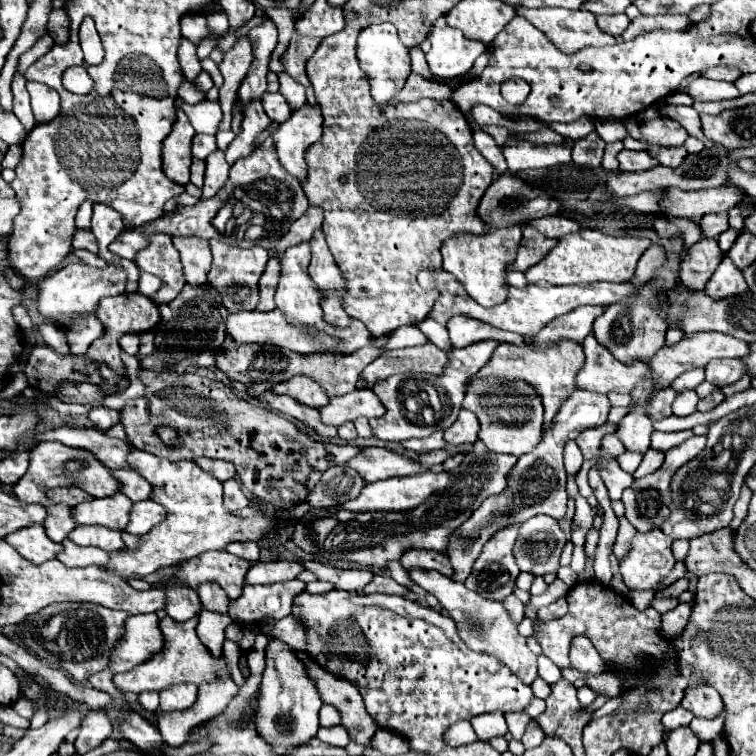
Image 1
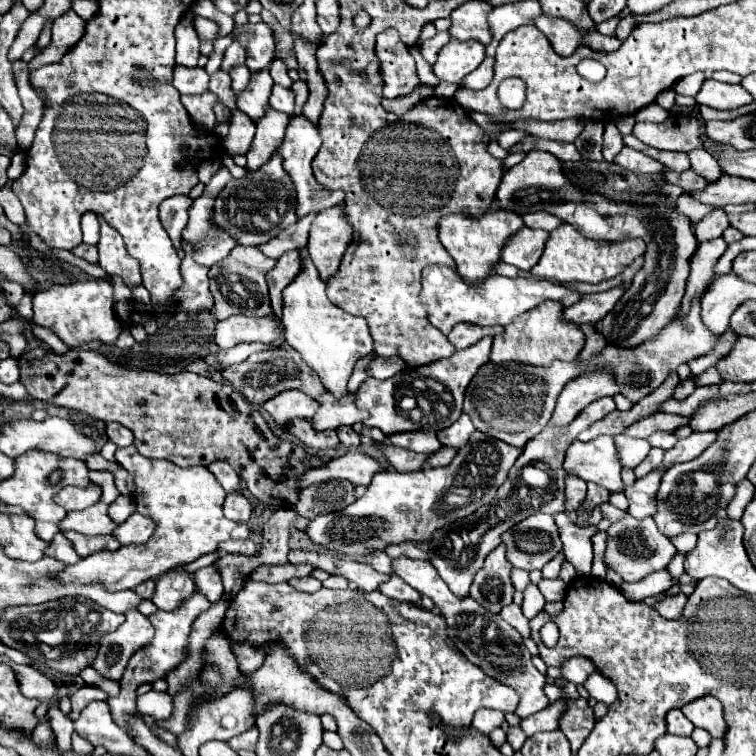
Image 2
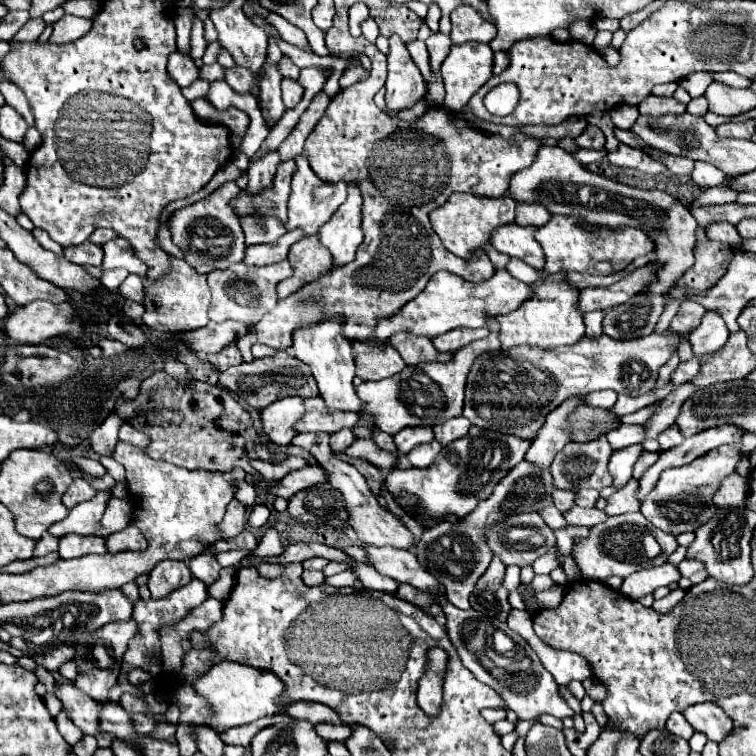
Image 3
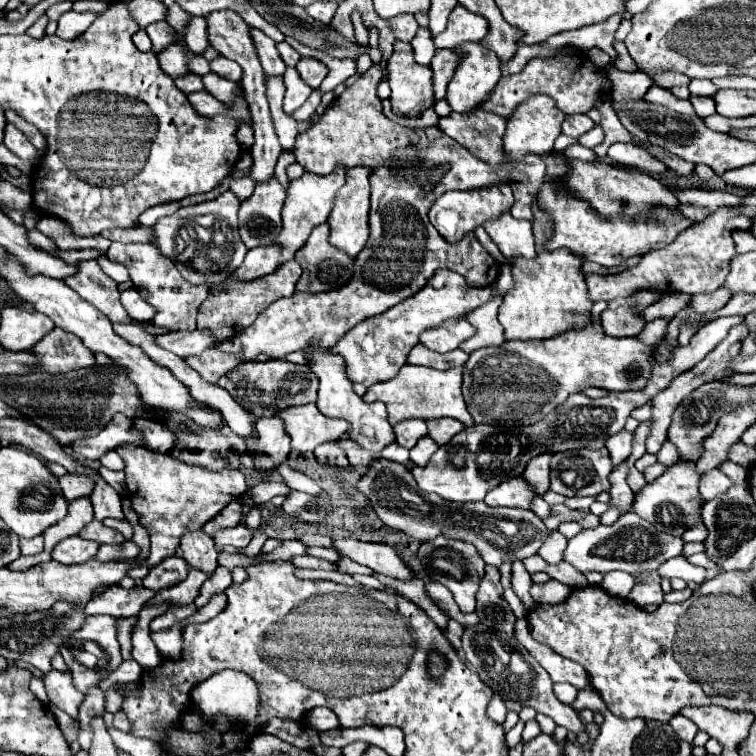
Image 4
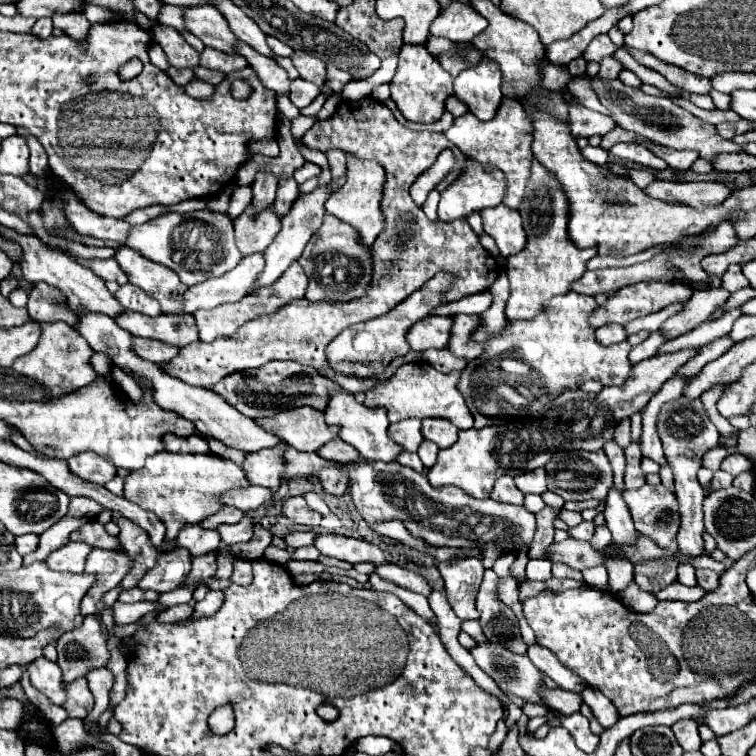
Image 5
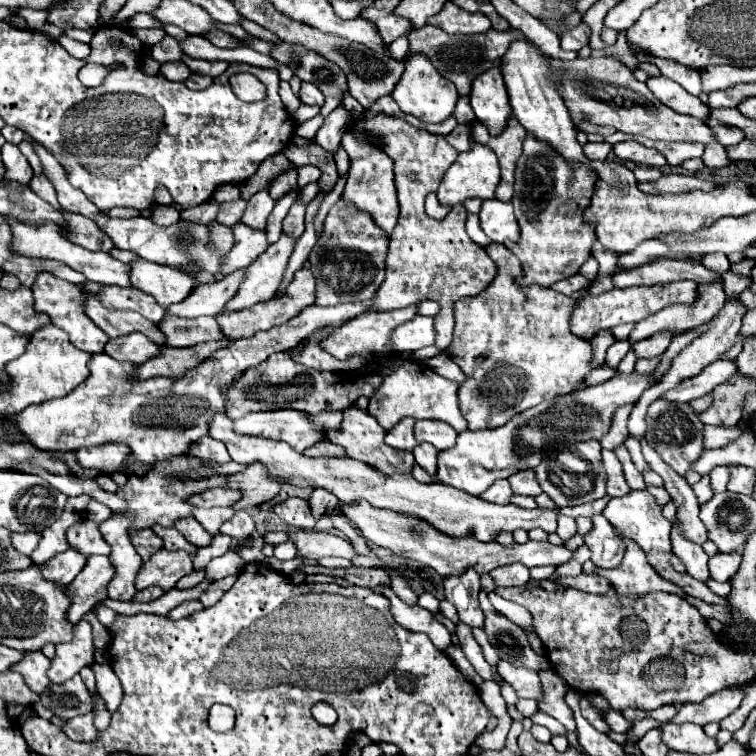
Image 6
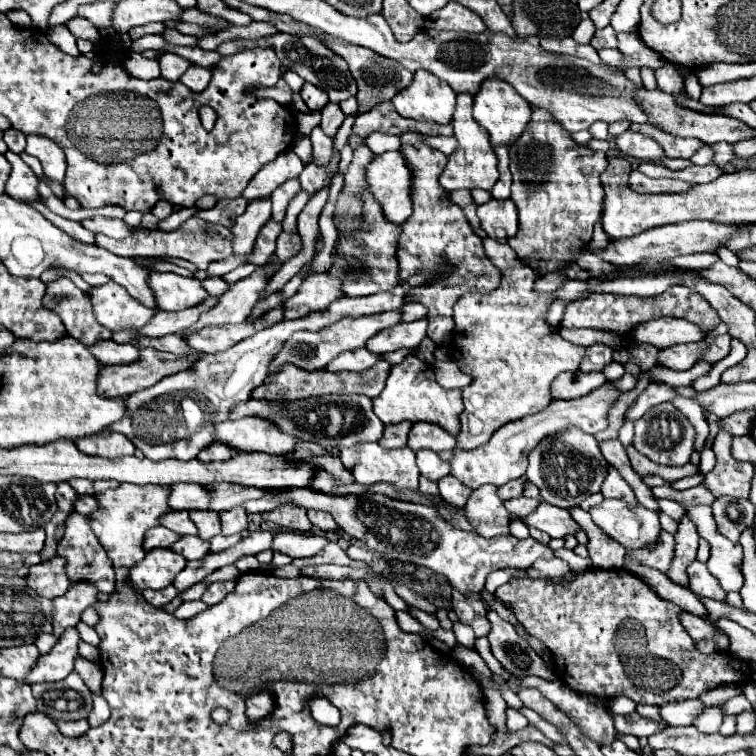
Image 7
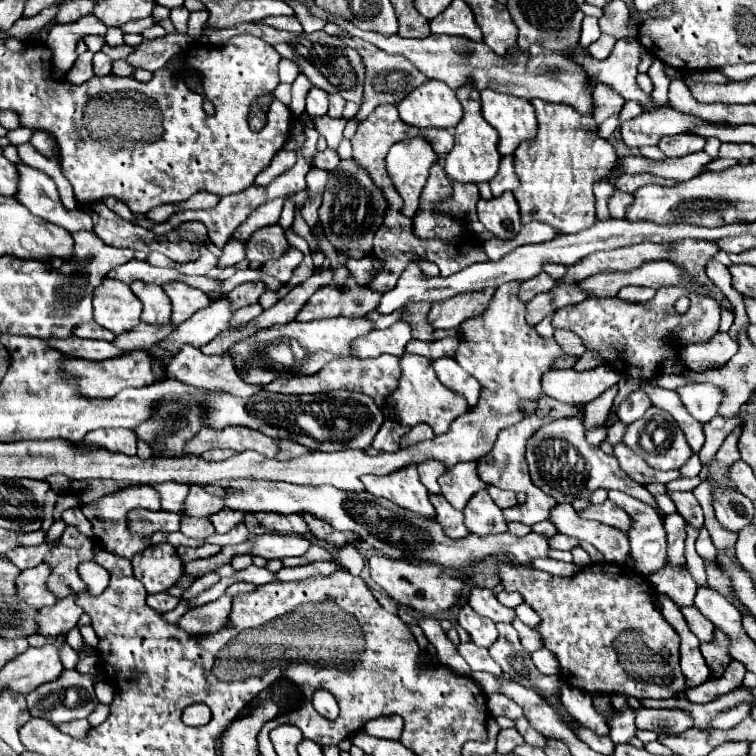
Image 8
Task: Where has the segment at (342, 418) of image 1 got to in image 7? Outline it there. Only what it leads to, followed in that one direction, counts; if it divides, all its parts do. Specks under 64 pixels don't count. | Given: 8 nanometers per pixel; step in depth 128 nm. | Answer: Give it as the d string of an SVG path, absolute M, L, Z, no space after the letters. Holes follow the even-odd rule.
M248 416L240 420L220 422L216 428L216 442L230 442L246 452L266 452L276 456L286 456L294 452L298 438L284 432L268 418Z

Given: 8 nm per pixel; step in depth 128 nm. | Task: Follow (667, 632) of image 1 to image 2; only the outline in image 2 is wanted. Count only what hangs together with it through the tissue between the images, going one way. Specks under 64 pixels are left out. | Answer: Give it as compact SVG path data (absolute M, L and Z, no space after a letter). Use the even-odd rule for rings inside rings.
M680 592L678 596L672 596L672 598L666 598L662 600L660 604L656 604L656 612L668 620L676 620L682 616L684 612L684 606L686 606L686 596Z

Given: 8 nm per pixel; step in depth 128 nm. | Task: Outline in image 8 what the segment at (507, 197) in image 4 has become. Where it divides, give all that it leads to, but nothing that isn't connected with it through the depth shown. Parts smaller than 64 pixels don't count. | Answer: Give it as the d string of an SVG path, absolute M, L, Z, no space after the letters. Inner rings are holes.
M464 86L456 90L456 98L464 108L464 116L454 128L454 148L446 154L446 164L444 164L446 176L452 182L460 182L460 184L490 182L496 176L498 162L500 162L500 154L496 150L498 134L496 130L492 130L492 126L488 126L488 122L484 122L480 114L480 92L478 90L472 90L472 86Z

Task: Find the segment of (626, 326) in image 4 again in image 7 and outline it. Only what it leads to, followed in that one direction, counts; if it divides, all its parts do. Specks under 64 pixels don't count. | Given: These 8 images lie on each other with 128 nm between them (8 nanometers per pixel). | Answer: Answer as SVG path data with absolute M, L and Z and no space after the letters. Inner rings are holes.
M596 343L587 348L579 370L585 373L600 371L610 362L612 362L612 348L602 343Z

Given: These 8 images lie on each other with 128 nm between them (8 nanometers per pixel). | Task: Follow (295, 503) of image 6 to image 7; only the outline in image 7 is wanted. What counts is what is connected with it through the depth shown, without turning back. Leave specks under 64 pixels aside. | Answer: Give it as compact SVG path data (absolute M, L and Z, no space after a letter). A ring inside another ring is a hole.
M284 504L284 506L278 506L276 510L266 512L262 516L264 516L264 520L268 520L276 526L284 526L284 528L294 530L294 532L302 532L302 534L312 532L312 524L310 524L310 520L306 516L306 510L302 506Z

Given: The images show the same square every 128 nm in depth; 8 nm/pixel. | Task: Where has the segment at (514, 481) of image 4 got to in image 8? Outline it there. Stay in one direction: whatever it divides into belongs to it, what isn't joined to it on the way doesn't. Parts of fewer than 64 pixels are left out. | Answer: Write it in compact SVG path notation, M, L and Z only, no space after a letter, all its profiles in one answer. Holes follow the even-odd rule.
M484 490L476 492L466 508L464 508L464 522L470 532L476 536L486 536L486 534L500 534L506 532L506 520L502 516L502 510L492 502L490 494Z

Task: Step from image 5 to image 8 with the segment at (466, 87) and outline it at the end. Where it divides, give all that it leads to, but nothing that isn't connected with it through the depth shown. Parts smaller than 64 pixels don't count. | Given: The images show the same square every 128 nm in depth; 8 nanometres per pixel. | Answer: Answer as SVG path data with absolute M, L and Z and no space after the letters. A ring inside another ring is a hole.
M486 88L482 94L482 116L500 134L498 152L512 154L516 144L522 140L532 140L536 136L536 114L534 106L526 98L516 98L512 94L502 94Z

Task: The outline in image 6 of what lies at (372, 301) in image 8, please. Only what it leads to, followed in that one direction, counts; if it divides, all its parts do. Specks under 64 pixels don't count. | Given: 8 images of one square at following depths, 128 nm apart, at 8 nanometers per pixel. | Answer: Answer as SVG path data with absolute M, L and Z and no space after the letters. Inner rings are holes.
M300 268L296 274L294 274L294 280L288 284L286 292L282 296L274 296L272 300L268 302L260 302L252 308L246 308L246 310L234 310L234 312L220 312L216 318L220 330L224 332L226 338L248 338L260 330L270 330L272 326L278 326L278 324L284 324L288 318L296 316L300 310L304 310L306 306L312 306L314 304L314 278L312 278L312 272L308 268Z

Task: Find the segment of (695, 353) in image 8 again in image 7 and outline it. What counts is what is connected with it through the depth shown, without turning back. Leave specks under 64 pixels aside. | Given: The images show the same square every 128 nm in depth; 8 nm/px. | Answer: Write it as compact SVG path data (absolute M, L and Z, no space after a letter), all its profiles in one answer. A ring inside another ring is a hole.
M728 334L716 338L716 342L712 342L712 350L708 350L708 358L704 358L704 360L708 360L708 362L722 360L730 352L730 340L732 338Z

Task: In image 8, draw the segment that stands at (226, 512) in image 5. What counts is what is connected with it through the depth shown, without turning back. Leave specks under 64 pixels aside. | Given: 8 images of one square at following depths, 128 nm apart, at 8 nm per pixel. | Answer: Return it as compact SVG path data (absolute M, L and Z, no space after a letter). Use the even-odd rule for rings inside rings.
M182 516L182 534L196 538L196 540L206 540L208 536L212 536L216 530L212 528L210 518L196 518L196 516Z

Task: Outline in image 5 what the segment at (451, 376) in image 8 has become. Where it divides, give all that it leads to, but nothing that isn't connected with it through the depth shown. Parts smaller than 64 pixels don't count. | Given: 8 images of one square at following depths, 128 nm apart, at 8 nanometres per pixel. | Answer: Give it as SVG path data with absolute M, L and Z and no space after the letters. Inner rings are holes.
M370 98L342 102L338 110L322 120L316 122L304 136L302 144L310 150L330 152L342 150L356 158L376 160L384 166L386 182L384 182L384 196L380 210L384 214L384 230L378 234L372 250L372 280L366 288L364 296L350 300L350 302L310 302L306 298L298 298L288 302L286 306L278 308L274 314L260 316L248 324L244 324L236 334L226 338L216 338L210 344L192 342L180 350L180 354L164 364L168 374L180 378L192 386L212 388L218 380L228 374L240 370L260 368L272 360L294 360L312 368L326 368L326 354L324 348L332 342L346 326L356 322L366 322L370 318L382 316L408 298L414 290L418 290L424 282L428 282L436 272L452 272L458 274L458 282L452 283L452 288L442 298L444 303L458 301L464 296L484 292L492 286L498 278L500 268L496 260L482 248L478 236L468 226L468 222L432 222L426 214L412 204L408 194L412 182L418 174L428 170L438 154L444 148L452 148L456 154L454 170L438 184L438 190L450 186L464 170L466 156L444 136L436 132L414 132L402 124L398 124L392 112L380 104L372 102ZM428 350L422 352L422 360L430 366L434 366L440 372L452 372L452 370L462 370L466 366L466 358L454 356L450 350Z

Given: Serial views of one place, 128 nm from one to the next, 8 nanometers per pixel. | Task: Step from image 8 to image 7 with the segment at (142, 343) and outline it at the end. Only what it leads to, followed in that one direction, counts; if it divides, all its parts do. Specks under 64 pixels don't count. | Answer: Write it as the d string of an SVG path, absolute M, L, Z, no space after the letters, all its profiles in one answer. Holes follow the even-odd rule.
M208 296L204 302L196 304L196 306L190 306L190 308L184 308L180 312L164 312L164 310L158 310L156 316L152 318L152 322L148 322L148 326L140 328L138 332L144 334L144 336L150 336L150 338L158 338L158 336L166 336L166 334L176 334L180 330L186 330L190 326L194 326L200 318L200 314L204 310L210 310L212 306L216 306L218 302L218 296Z

